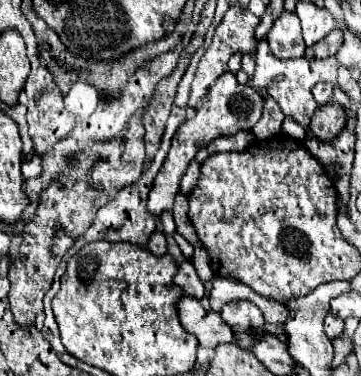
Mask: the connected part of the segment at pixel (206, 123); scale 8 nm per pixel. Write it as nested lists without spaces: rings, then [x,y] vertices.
[[[233,72],[221,74],[217,78],[217,82],[209,88],[209,92],[205,94],[203,104],[195,112],[195,118],[183,122],[179,126],[179,130],[175,132],[175,136],[171,140],[171,150],[149,192],[149,202],[147,202],[149,212],[159,216],[163,210],[173,208],[173,198],[179,192],[181,176],[185,174],[185,168],[189,166],[189,162],[193,160],[193,156],[197,154],[199,148],[205,148],[211,140],[215,140],[219,136],[235,134],[239,130],[251,130],[257,124],[257,120],[261,118],[261,112],[263,112],[263,96],[255,88],[239,84]]]

